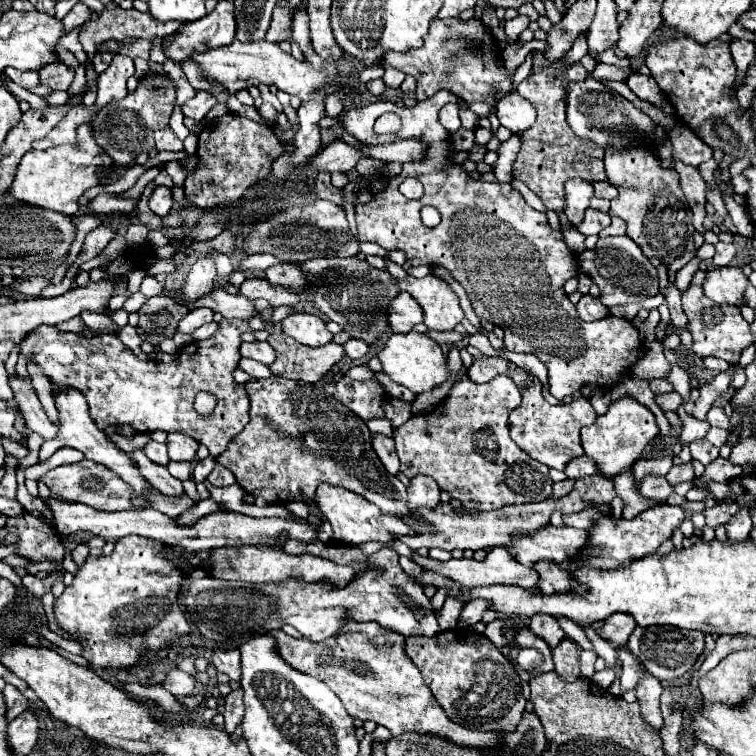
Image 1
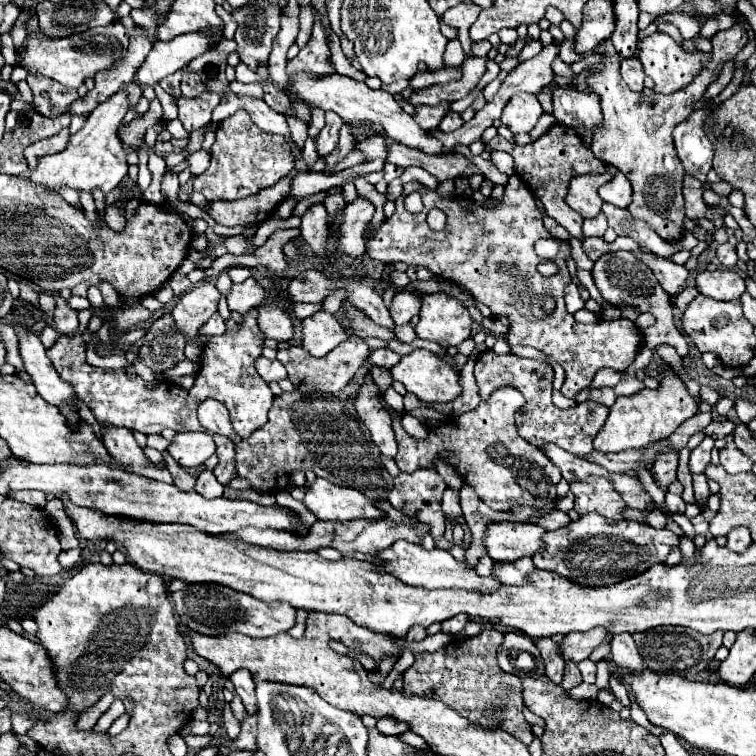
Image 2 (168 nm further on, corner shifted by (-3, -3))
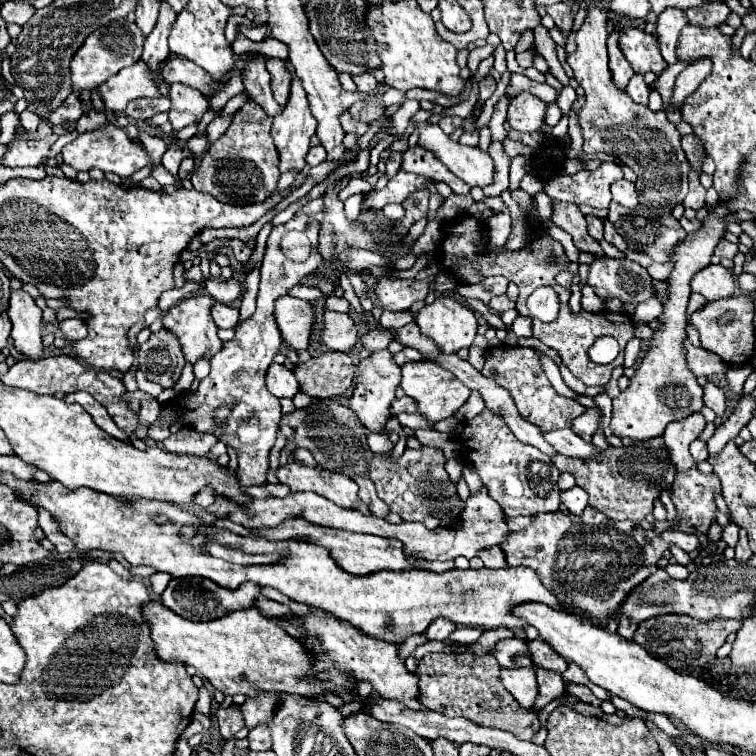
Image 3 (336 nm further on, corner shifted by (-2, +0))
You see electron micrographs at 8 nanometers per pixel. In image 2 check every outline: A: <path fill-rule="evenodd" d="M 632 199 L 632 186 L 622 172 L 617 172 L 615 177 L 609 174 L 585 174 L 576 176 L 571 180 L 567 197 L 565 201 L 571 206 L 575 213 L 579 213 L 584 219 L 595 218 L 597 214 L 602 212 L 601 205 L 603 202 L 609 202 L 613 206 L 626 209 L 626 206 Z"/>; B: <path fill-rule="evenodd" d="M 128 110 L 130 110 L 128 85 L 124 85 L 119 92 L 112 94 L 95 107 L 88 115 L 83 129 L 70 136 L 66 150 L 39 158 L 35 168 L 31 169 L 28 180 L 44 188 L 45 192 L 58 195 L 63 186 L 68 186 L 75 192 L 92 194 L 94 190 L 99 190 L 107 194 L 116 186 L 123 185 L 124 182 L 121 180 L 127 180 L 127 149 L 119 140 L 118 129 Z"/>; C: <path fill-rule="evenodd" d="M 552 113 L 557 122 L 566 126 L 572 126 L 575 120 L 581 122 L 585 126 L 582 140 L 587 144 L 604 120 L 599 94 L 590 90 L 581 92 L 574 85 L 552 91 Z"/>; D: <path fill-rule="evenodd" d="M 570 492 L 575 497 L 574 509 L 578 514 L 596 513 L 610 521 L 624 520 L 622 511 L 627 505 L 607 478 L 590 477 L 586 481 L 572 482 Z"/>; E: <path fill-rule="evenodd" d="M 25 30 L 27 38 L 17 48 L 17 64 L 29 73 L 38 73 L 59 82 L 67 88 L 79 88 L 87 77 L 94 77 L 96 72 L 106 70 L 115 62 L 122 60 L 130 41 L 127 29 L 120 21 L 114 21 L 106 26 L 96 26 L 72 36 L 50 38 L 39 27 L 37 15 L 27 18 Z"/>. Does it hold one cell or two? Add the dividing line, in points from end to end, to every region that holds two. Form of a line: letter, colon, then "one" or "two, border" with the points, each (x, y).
A: two, border (611, 176), (597, 189), (597, 193), (604, 200)
B: one
C: one
D: one
E: one

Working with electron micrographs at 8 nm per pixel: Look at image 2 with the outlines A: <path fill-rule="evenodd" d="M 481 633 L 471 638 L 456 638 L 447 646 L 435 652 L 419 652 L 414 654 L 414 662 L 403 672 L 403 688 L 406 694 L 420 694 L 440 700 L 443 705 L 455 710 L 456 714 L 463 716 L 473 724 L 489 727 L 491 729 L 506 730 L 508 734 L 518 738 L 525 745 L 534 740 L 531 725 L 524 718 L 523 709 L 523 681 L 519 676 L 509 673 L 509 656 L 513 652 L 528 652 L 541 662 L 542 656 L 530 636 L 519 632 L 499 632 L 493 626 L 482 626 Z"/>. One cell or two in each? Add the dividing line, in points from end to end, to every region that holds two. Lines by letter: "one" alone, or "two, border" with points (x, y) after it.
A: two, border (504, 633), (496, 653), (498, 664), (508, 672)

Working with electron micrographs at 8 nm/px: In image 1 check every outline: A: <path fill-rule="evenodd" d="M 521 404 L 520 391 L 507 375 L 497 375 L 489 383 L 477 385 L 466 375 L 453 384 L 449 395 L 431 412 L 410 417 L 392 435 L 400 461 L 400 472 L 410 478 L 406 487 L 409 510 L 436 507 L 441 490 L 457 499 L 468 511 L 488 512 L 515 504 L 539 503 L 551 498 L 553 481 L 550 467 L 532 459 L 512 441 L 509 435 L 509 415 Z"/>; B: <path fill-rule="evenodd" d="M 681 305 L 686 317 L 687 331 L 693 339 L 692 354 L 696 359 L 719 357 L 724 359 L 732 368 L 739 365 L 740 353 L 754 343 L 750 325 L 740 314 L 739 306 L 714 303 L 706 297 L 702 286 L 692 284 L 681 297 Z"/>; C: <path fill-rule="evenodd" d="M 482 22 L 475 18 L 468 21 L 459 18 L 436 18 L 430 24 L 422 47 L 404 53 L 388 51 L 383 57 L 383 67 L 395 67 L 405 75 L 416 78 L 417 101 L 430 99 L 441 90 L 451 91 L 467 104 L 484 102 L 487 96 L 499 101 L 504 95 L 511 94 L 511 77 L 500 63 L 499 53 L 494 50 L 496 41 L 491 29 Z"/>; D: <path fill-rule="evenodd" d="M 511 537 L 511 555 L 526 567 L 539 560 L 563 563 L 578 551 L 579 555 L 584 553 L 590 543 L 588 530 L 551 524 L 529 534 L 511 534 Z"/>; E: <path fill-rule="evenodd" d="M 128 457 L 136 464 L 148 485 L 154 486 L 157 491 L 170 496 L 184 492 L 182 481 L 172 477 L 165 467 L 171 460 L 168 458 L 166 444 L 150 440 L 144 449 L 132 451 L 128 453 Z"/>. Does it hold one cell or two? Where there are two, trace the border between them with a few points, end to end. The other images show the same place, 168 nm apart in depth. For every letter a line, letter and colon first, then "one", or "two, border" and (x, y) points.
A: two, border (410, 478), (416, 474), (425, 474), (431, 477), (441, 489)
B: one
C: one
D: one
E: two, border (143, 449), (143, 452), (152, 461), (164, 466)

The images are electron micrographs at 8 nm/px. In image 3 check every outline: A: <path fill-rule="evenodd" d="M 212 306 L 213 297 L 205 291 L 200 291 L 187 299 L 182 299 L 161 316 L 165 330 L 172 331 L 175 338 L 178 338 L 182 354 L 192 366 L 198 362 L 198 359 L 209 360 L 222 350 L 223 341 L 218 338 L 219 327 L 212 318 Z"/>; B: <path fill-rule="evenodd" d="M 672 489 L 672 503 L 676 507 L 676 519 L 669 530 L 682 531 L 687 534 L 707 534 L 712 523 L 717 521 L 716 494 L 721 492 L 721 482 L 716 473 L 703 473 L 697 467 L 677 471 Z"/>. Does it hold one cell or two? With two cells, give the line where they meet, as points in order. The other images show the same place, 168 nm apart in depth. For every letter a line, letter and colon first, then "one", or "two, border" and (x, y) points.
A: one
B: one

